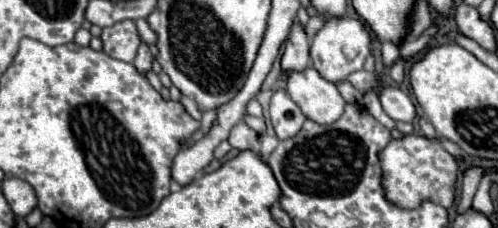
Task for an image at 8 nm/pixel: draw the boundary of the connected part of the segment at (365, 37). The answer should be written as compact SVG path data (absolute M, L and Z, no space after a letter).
M329 18L311 40L313 68L333 84L343 82L349 78L349 74L361 70L369 52L371 52L371 34L365 22L359 18Z

